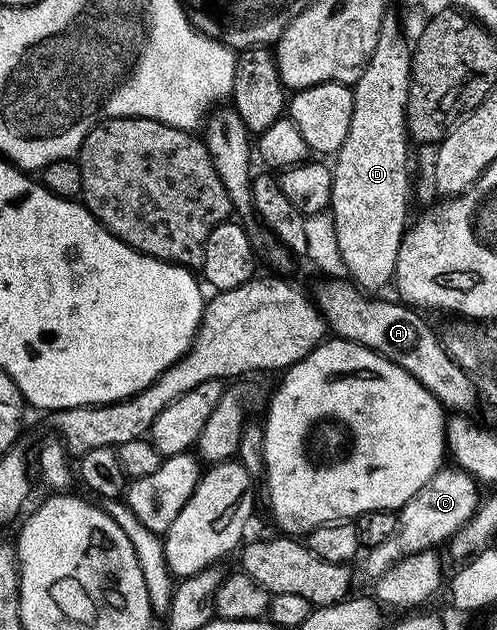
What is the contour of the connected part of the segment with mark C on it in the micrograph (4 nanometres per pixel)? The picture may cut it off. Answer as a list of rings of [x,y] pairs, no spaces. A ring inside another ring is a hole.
[[[456,466],[442,467],[436,472],[397,512],[397,529],[393,539],[387,542],[379,542],[379,546],[368,549],[365,555],[365,572],[370,578],[383,575],[388,568],[398,564],[404,556],[410,556],[416,552],[427,552],[436,549],[436,544],[444,545],[451,539],[464,524],[475,514],[479,503],[477,496],[478,481],[472,476],[462,472]]]

